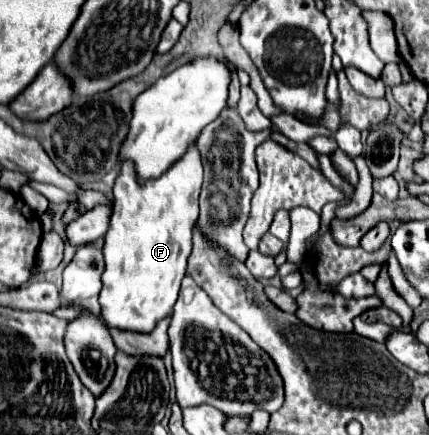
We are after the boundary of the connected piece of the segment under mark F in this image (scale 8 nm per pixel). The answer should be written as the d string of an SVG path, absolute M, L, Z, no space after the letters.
M192 145L186 151L186 155L180 161L176 161L162 177L146 181L144 185L136 183L132 163L122 165L118 179L114 183L114 213L104 243L106 269L102 273L102 291L100 291L100 307L102 307L100 315L110 329L152 333L156 323L172 313L172 307L178 299L180 281L186 273L186 259L192 251L192 227L198 217L200 187L202 187L202 161L196 145Z

